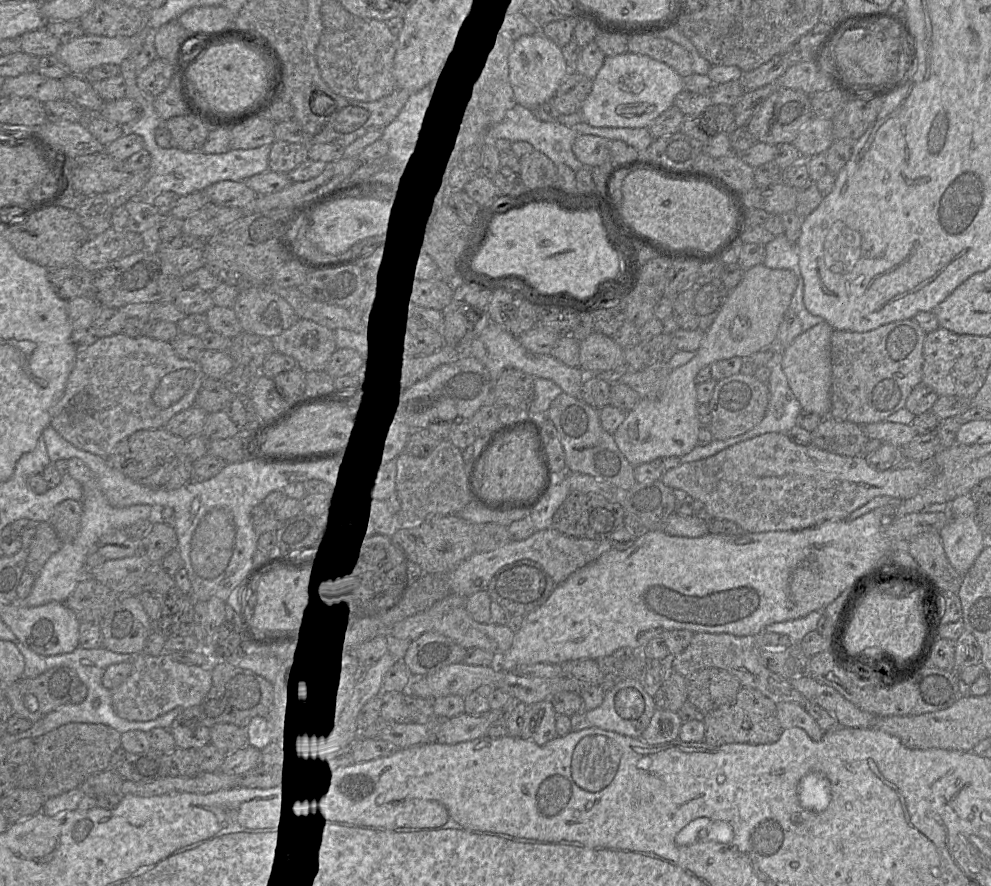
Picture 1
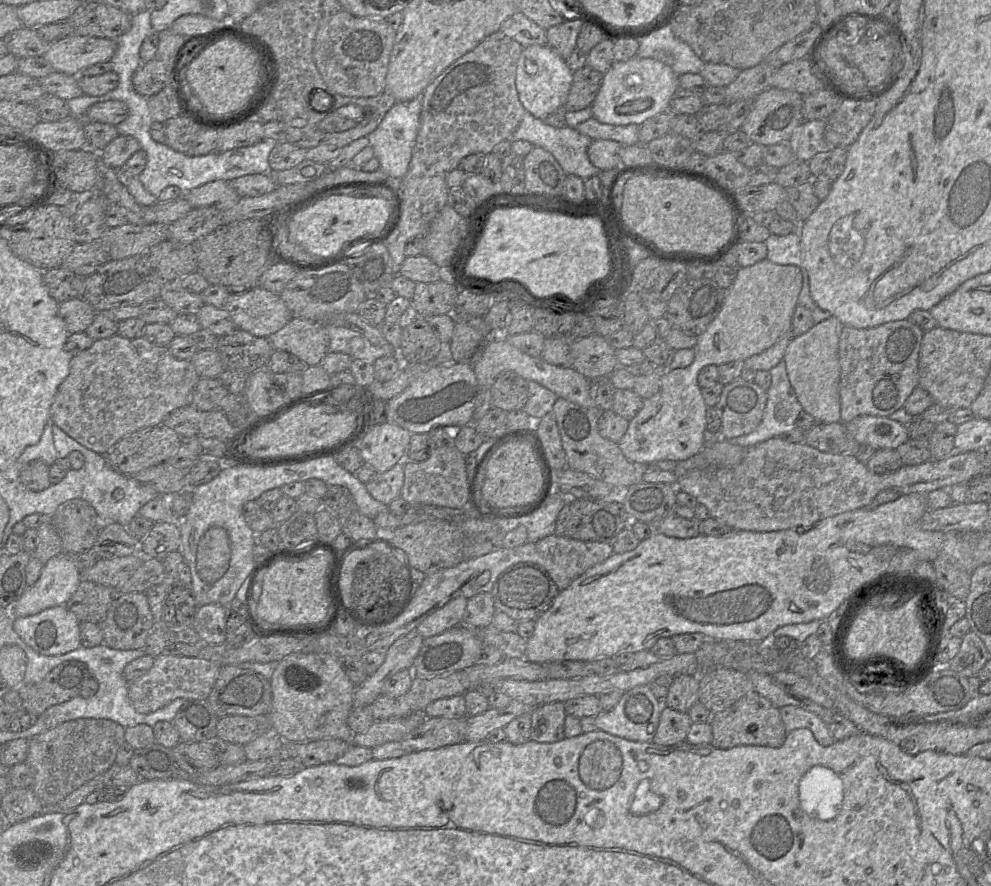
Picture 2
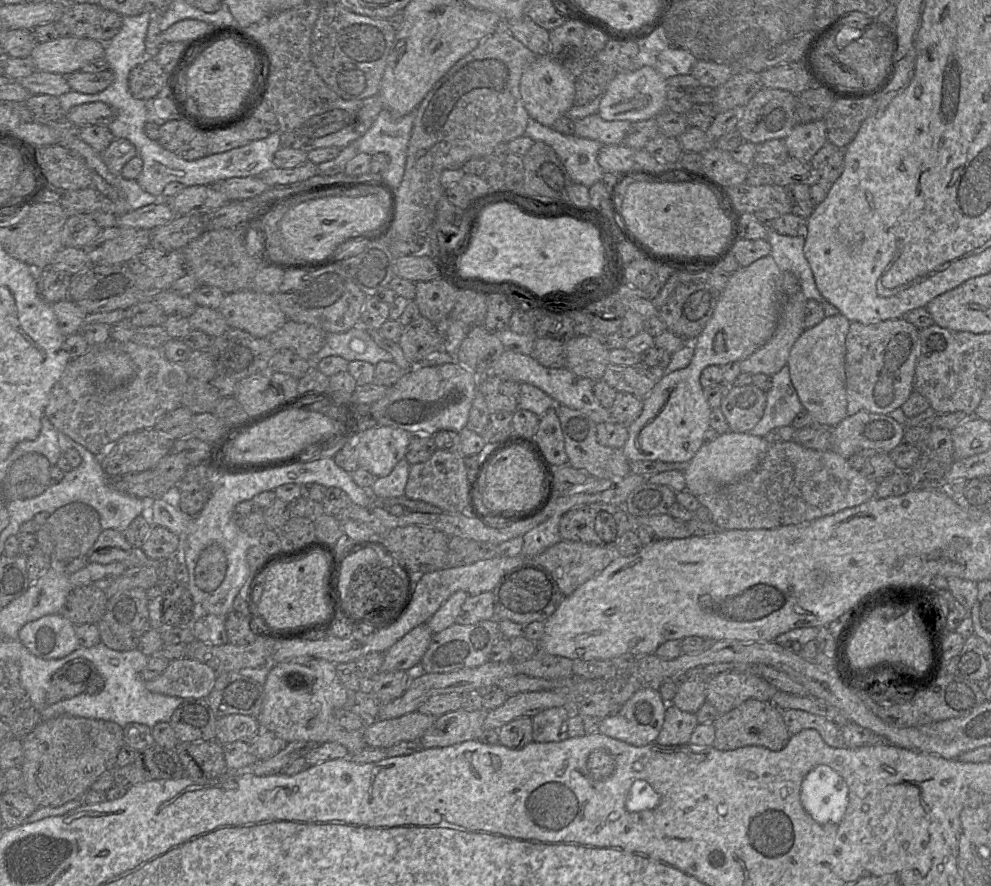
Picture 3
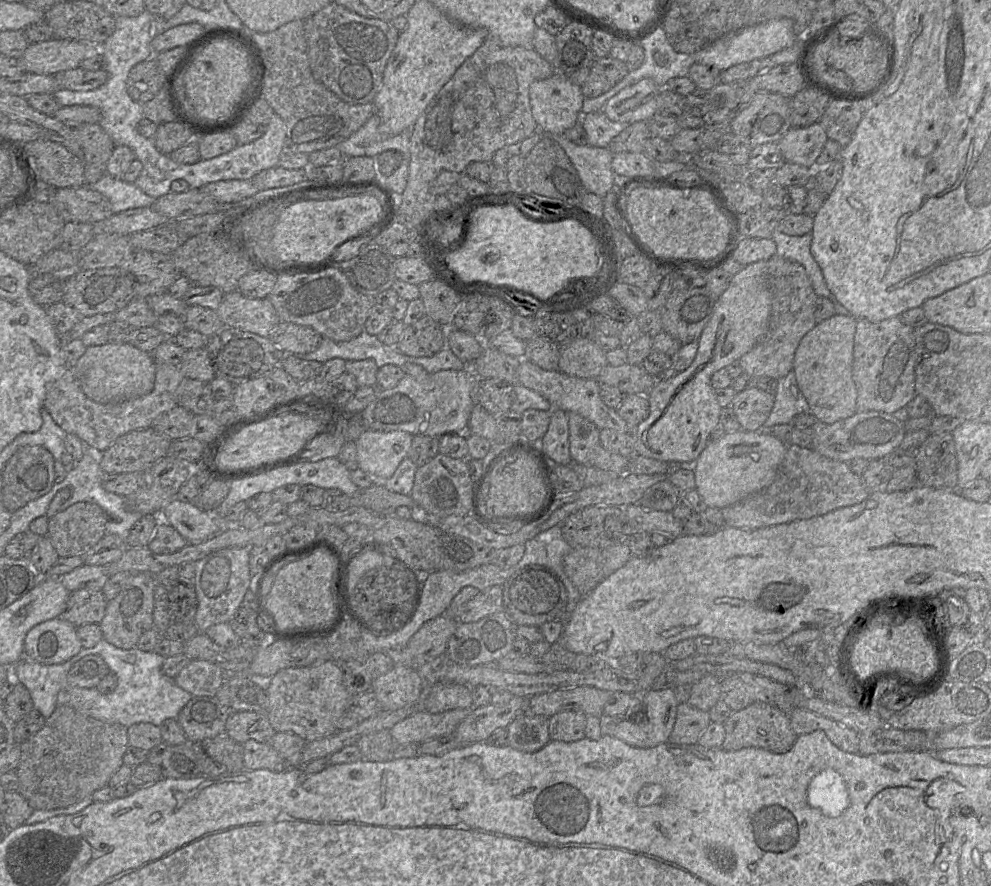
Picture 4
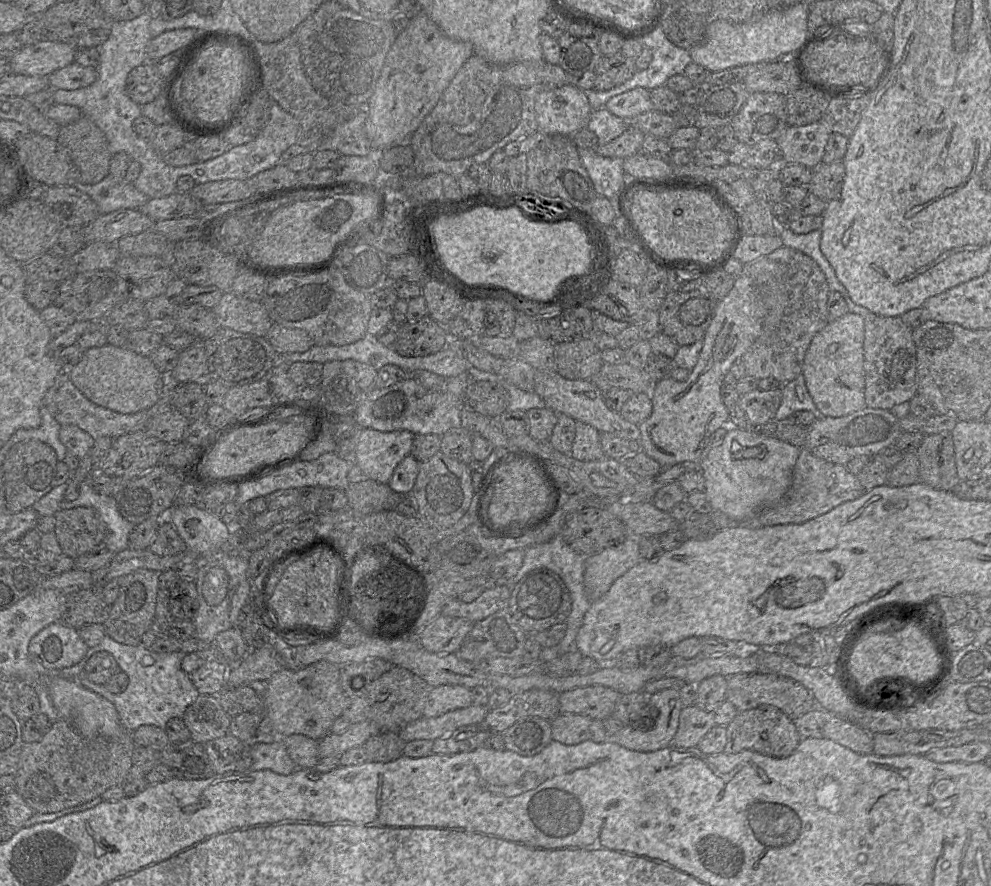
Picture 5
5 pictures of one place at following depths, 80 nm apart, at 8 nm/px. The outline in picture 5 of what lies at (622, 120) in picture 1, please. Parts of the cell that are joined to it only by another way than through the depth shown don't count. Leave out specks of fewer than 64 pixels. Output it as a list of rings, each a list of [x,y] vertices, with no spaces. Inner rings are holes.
[[[637,87],[612,97],[604,107],[623,120],[631,120],[637,115],[653,110],[653,103],[650,90]]]

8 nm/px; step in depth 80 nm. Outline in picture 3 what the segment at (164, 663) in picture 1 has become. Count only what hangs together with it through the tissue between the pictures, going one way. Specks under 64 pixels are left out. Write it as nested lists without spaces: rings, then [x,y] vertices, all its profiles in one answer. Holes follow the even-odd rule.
[[[184,657],[171,660],[163,674],[146,682],[146,688],[153,693],[182,699],[208,698],[218,674],[207,664]]]

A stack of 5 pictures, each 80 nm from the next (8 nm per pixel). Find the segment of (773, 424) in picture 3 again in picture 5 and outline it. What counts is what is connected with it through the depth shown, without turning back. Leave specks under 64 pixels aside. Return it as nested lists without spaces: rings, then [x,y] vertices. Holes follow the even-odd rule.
[[[802,374],[792,381],[782,384],[782,400],[774,421],[783,421],[797,411],[817,413],[817,408],[809,394]]]

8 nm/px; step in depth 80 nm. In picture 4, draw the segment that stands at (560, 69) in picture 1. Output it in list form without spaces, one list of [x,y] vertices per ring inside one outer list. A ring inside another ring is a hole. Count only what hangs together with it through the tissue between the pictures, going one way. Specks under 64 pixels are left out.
[[[555,72],[546,79],[534,81],[529,88],[529,99],[533,118],[543,135],[563,135],[581,120],[585,99],[581,86],[561,73]]]

